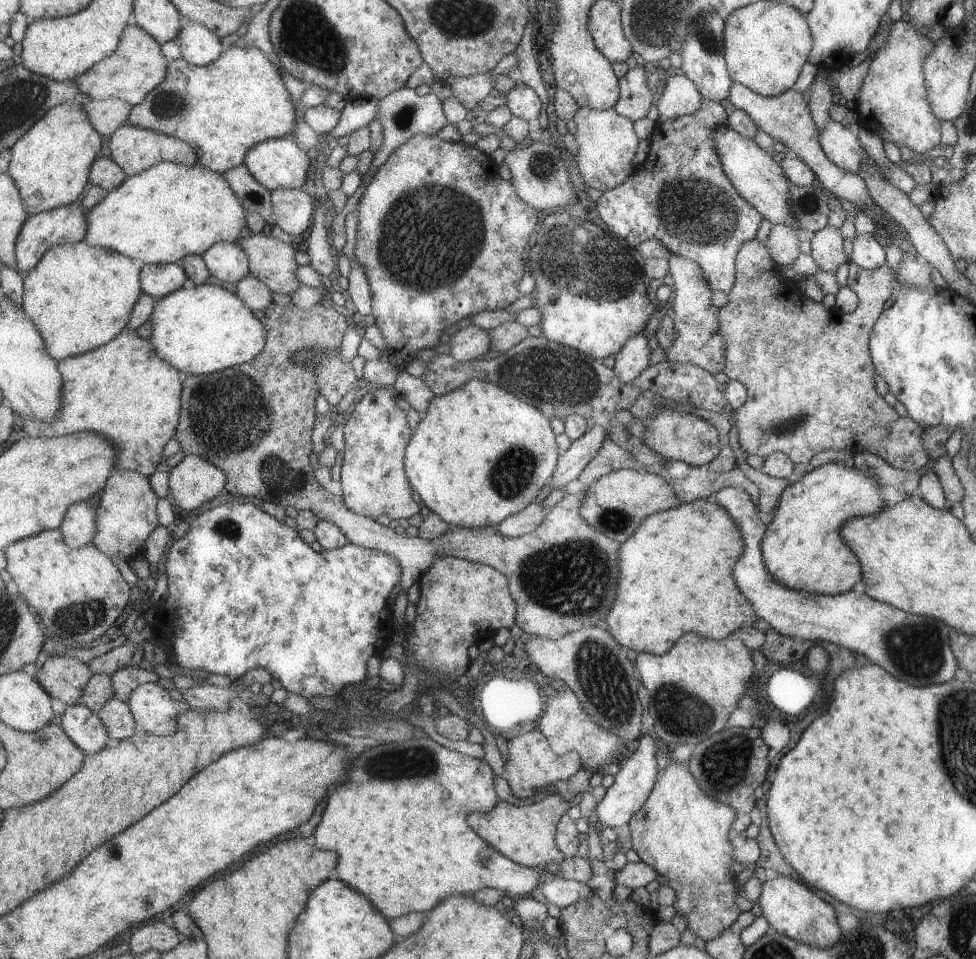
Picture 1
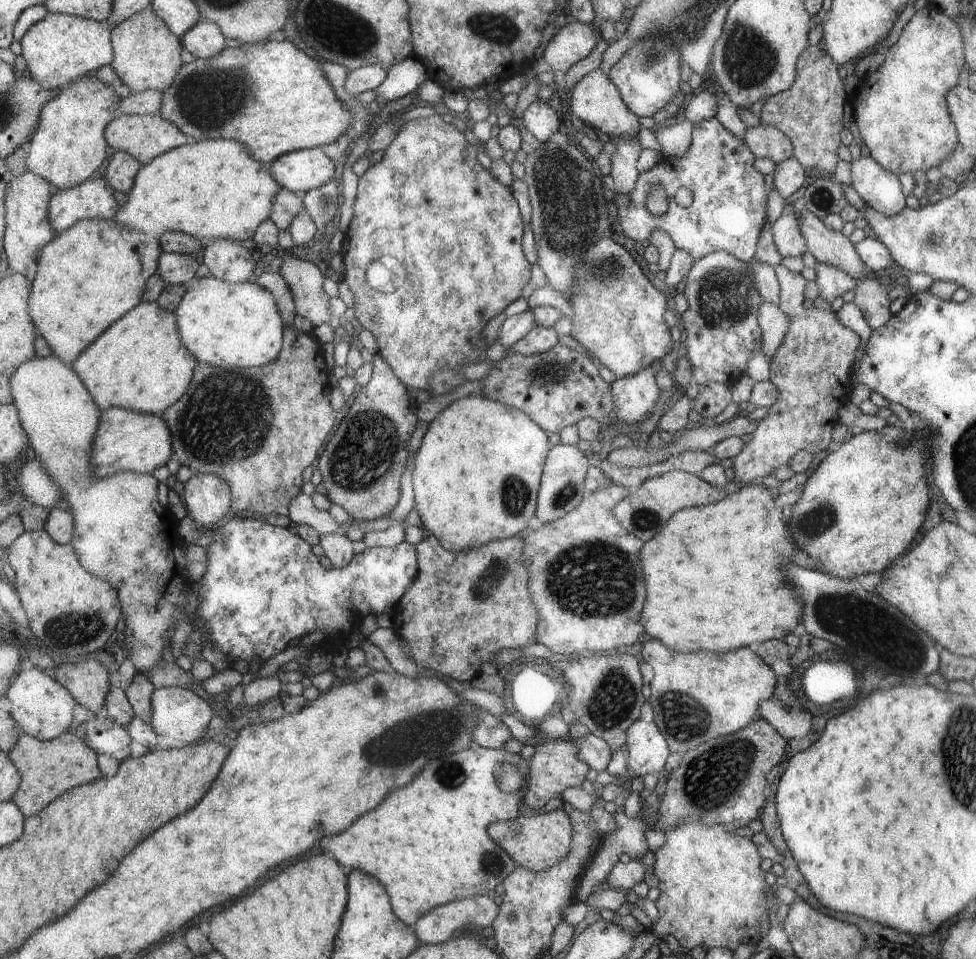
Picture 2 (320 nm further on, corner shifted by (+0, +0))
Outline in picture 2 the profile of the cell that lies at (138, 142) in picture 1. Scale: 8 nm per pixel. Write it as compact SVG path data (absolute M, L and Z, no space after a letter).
M160 114L123 115L114 118L106 128L106 139L116 151L127 151L136 156L143 165L153 162L157 156L174 148L194 143L196 138L189 136L183 129Z

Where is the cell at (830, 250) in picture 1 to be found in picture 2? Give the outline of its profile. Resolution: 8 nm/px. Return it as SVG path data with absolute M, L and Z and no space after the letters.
M818 263L816 268L816 277L814 283L818 286L818 296L831 303L837 296L842 296L845 291L855 292L855 280L853 280L845 271Z

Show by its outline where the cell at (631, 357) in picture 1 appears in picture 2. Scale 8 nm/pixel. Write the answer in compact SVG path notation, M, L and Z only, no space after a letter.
M649 366L632 375L618 377L610 385L613 404L617 408L613 424L641 424L653 411L660 393Z

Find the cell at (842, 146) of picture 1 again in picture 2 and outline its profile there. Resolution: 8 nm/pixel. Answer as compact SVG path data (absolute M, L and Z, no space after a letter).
M866 152L850 164L850 186L869 207L885 216L902 210L904 196L895 173L883 169Z

